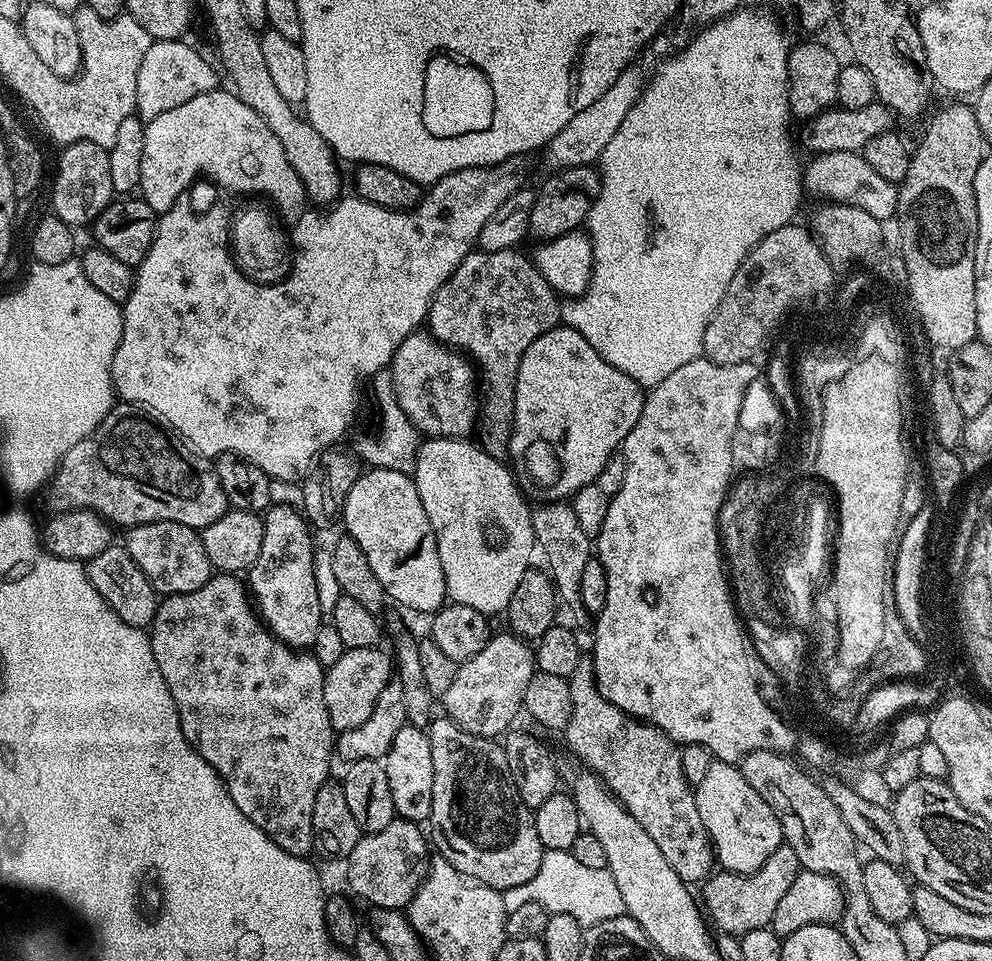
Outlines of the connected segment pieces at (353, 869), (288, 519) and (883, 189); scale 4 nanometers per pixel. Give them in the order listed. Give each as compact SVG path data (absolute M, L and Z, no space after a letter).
M397 818L390 822L390 826L386 826L386 830L361 835L358 846L354 846L354 850L350 850L346 857L348 884L353 892L351 895L369 900L372 908L407 909L420 889L430 860L430 844L425 829L423 832L420 828L423 827L415 820Z
M273 503L263 513L262 550L246 573L246 587L264 627L283 644L311 649L322 623L315 582L315 551L310 525L295 507Z
M838 150L837 152L822 152L811 157L812 161L807 161L803 169L804 190L809 197L817 196L817 201L831 202L833 204L845 204L846 206L858 206L858 210L866 210L866 214L871 214L873 218L883 221L893 219L893 205L897 198L897 185L886 182L886 178L881 178L870 167L870 162L859 152L847 152Z

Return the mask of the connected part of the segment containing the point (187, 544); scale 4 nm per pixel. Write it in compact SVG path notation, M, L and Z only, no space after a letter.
M150 522L127 529L126 547L130 558L141 568L142 574L148 576L153 590L161 597L174 594L190 594L190 590L198 590L198 586L206 586L206 582L214 574L210 558L206 558L206 546L202 546L200 532L190 526L182 526L182 522Z

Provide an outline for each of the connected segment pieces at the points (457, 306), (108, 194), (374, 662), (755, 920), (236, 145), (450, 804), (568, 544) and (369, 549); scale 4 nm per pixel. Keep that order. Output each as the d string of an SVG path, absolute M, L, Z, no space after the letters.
M516 248L469 252L434 294L426 317L427 331L441 344L463 350L474 361L482 385L478 444L496 460L509 455L516 375L522 354L534 338L557 327L561 320L562 304L557 292L542 278L535 263Z
M74 142L63 149L56 164L56 181L52 184L51 211L62 222L73 226L91 225L102 214L102 210L112 203L114 193L110 186L110 162L108 149L94 142Z
M383 647L350 648L345 650L342 658L334 662L334 666L326 669L324 674L324 697L330 714L330 722L337 733L354 730L354 726L362 726L366 718L374 711L374 702L378 702L378 694L382 694L382 686L394 676L394 660L383 652Z
M782 842L778 850L774 850L774 854L770 854L770 858L766 858L766 862L762 862L762 866L750 874L713 871L702 884L702 908L711 927L717 933L737 938L750 934L750 930L769 927L778 902L782 902L786 890L790 890L794 878L798 878L801 870L798 854L794 854L792 847Z
M231 90L198 94L198 98L190 98L190 102L182 102L182 106L174 106L174 110L166 110L166 114L158 114L158 118L145 123L142 178L138 189L142 199L158 214L169 212L177 207L176 199L179 196L181 199L198 178L207 178L221 189L229 188L232 192L261 192L276 203L277 210L288 222L295 222L310 204L302 178L298 178L294 166L286 162L286 150L282 150L282 142L278 142L274 130L270 130L270 126L266 126L266 122L262 122L262 118L258 118L258 114Z
M447 718L433 719L426 731L434 758L434 802L427 823L432 824L430 840L435 851L464 876L491 888L503 890L530 882L546 850L534 830L533 809L524 805L514 786L503 747L495 739L462 730Z
M557 502L554 504L537 503L531 509L532 529L536 539L536 548L544 555L543 563L546 571L551 576L559 603L564 604L576 615L576 620L580 624L589 623L589 613L585 612L580 597L580 587L582 586L582 569L586 567L586 562L593 559L594 540L582 531L582 526L578 522L578 517L574 515L571 503Z
M374 467L361 471L354 486L350 486L350 494L344 503L343 524L343 531L352 536L358 546L362 546L362 554L366 554L370 570L374 570L374 578L378 578L384 588L385 597L391 603L393 600L412 612L428 612L427 614L435 614L444 607L448 600L448 591L446 578L442 574L442 558L438 558L434 526L430 526L430 518L426 518L426 509L422 506L422 498L418 498L416 482L411 475Z

